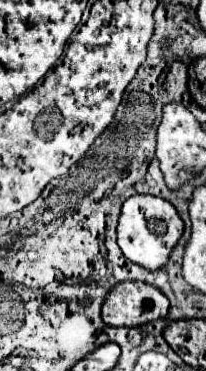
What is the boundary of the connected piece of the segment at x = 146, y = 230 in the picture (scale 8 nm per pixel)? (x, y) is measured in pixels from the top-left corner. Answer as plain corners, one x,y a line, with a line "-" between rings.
135,194
123,202
117,224
117,244
127,260
147,270
159,270
165,266
181,234
183,234
183,220
179,218
175,206
171,206
171,202
167,202
165,198
151,194

